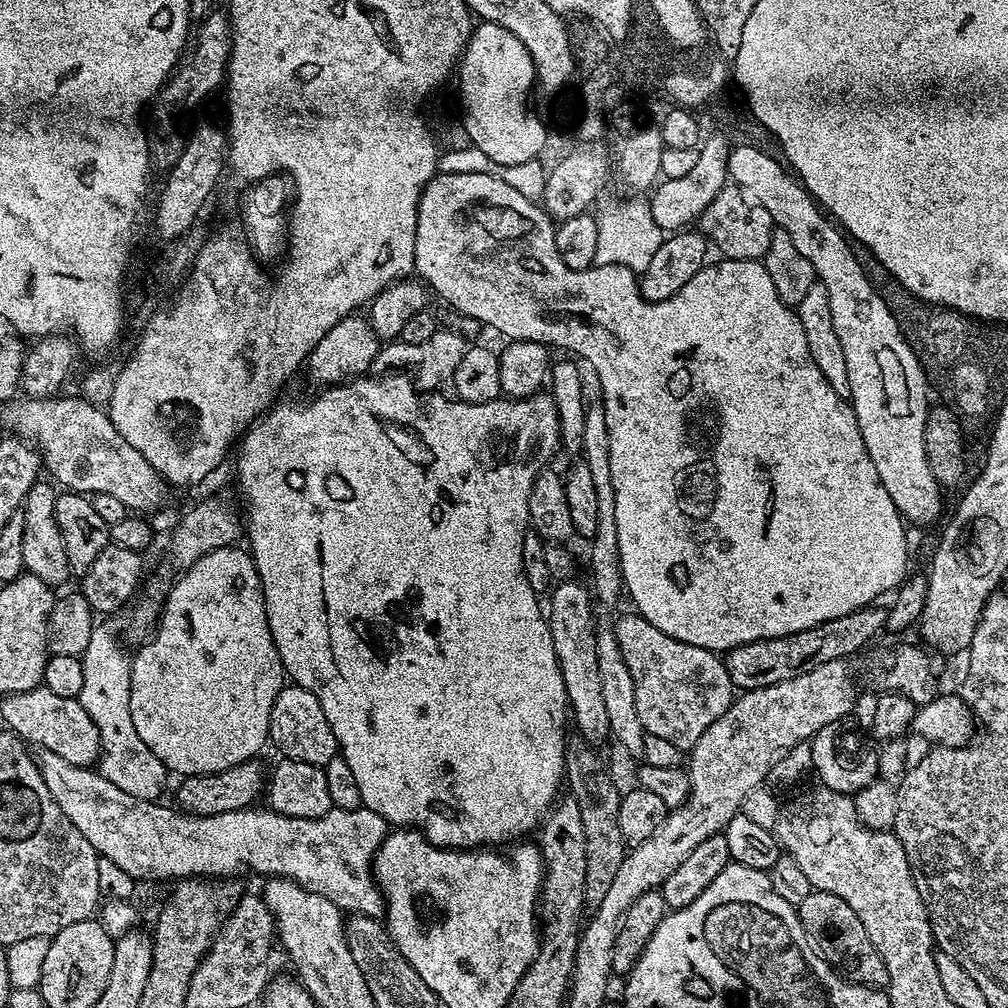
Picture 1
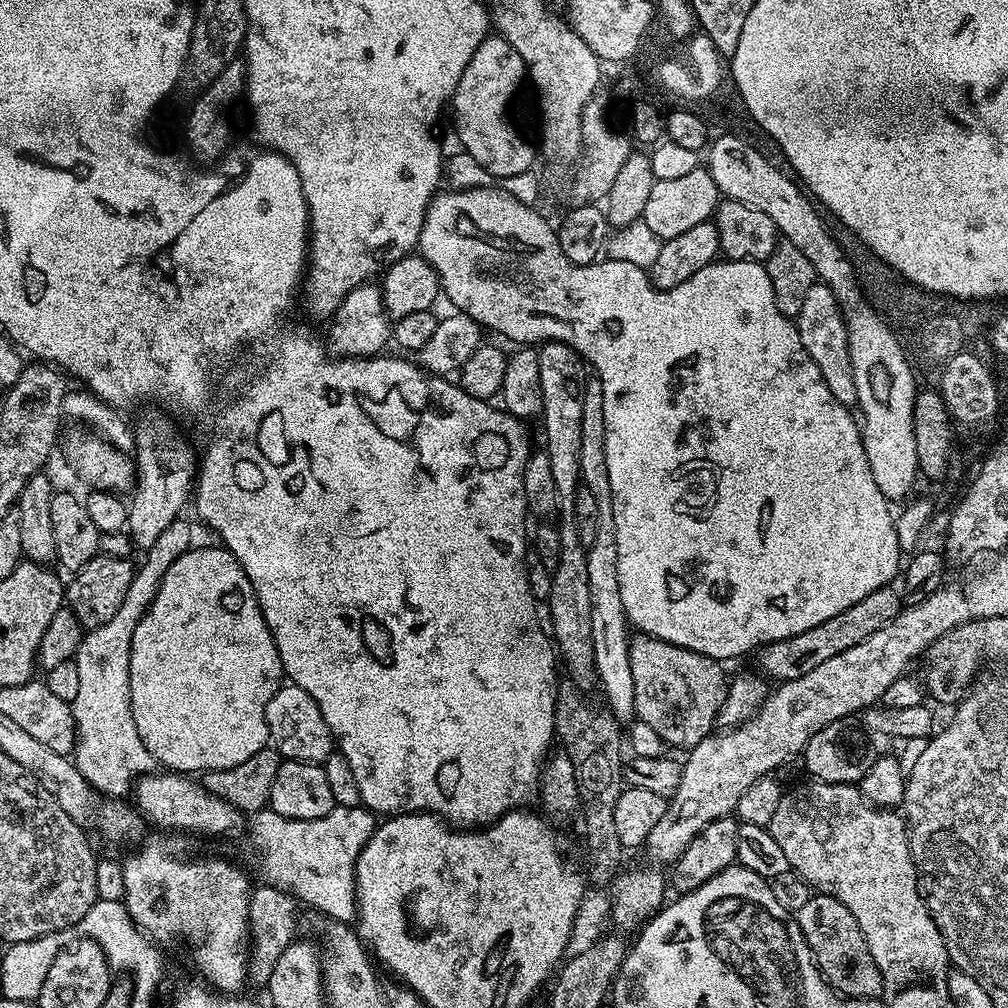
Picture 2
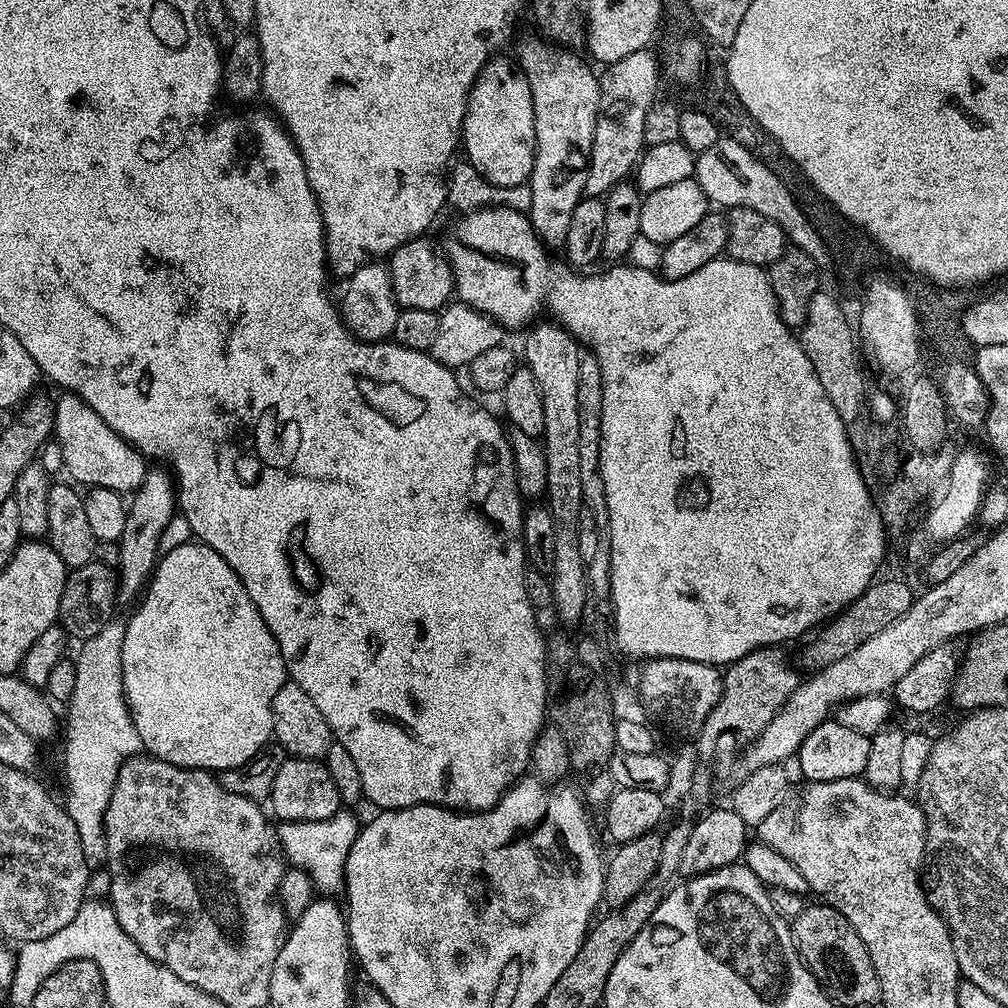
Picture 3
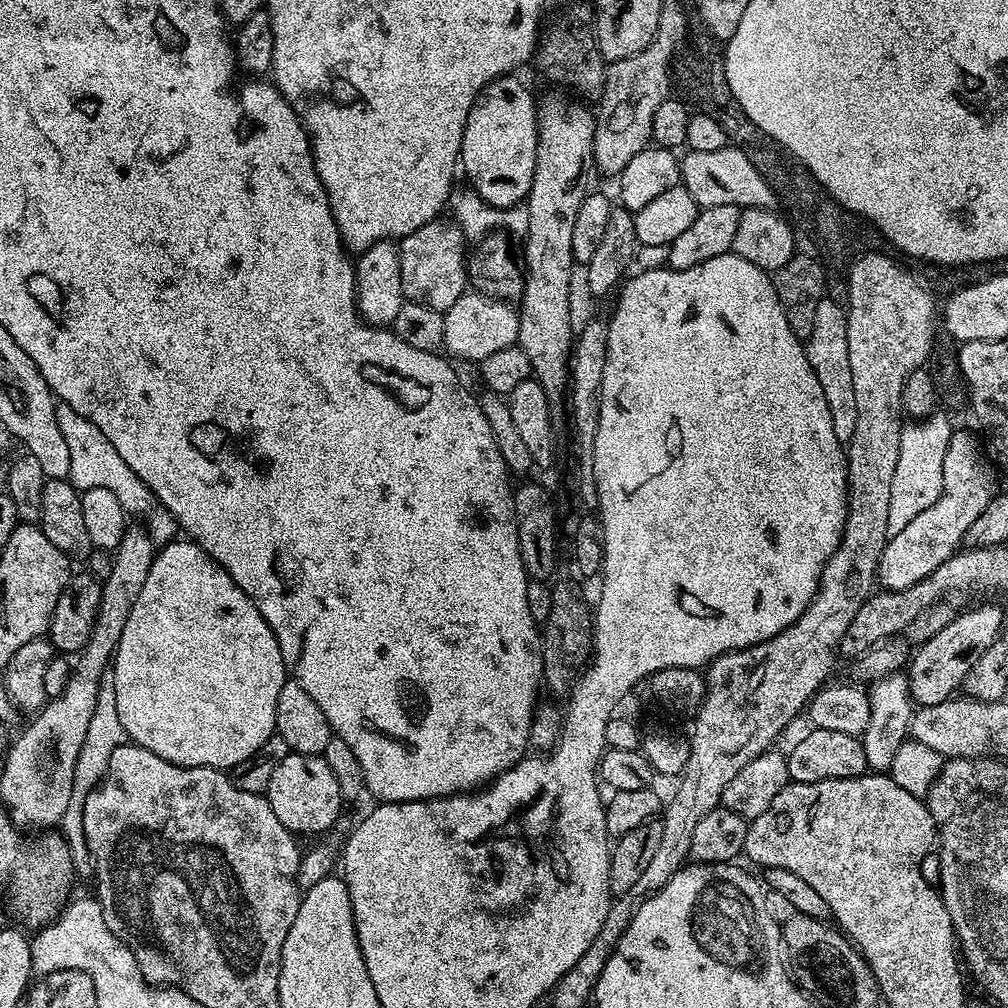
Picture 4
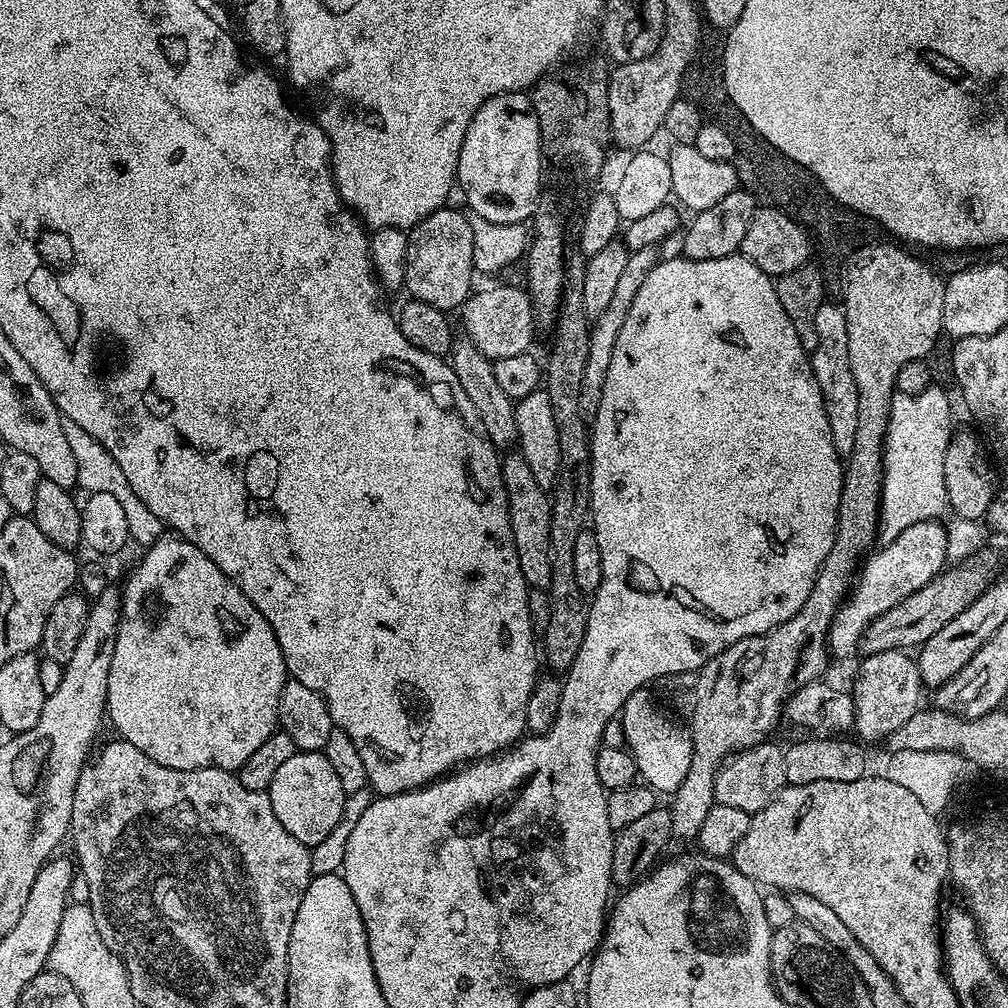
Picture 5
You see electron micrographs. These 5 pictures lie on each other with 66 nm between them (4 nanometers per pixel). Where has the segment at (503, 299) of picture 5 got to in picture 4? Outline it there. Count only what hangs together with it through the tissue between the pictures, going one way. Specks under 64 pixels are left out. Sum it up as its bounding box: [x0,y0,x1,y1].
[443,290,520,362]

